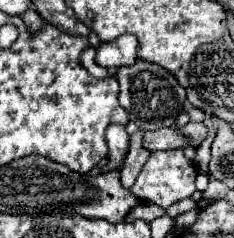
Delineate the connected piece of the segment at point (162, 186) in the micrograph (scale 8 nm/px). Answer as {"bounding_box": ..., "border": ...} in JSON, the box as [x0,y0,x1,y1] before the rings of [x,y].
{"bounding_box":[130,149,196,207],"border":[[[172,149],[172,151],[154,151],[148,159],[148,163],[142,167],[136,183],[130,187],[130,191],[140,197],[142,201],[156,203],[160,207],[170,207],[176,201],[182,201],[190,197],[196,191],[194,185],[196,179],[196,167],[192,161],[188,161],[182,153],[182,149]]]}

